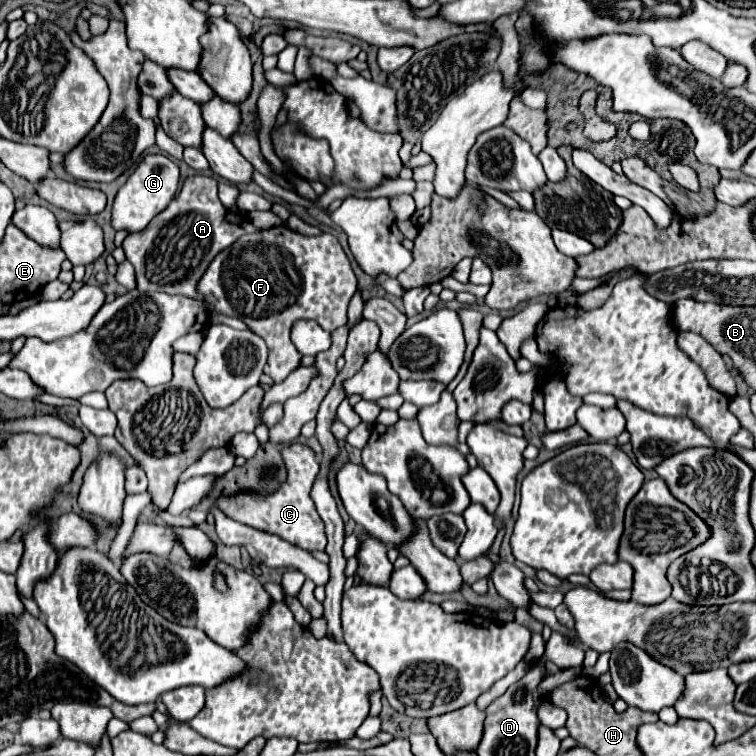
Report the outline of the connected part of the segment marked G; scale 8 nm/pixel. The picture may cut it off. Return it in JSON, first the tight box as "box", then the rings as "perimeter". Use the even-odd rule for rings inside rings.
{"box":[111,154,179,234],"perimeter":[[[149,154],[145,156],[135,172],[129,176],[127,184],[117,192],[113,200],[113,210],[111,210],[111,226],[115,230],[127,230],[129,234],[145,230],[145,226],[167,208],[167,204],[173,200],[177,192],[177,182],[179,182],[179,168],[173,160],[169,160],[163,154]]]}

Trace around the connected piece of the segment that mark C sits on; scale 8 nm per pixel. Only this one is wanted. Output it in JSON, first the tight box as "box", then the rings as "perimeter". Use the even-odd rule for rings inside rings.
{"box":[217,442,327,552],"perimeter":[[[293,442],[283,448],[283,458],[285,458],[285,464],[289,466],[289,478],[287,478],[285,486],[281,486],[281,490],[277,490],[277,494],[269,494],[269,496],[237,494],[233,498],[217,500],[217,506],[229,518],[233,518],[241,524],[247,524],[251,528],[275,534],[293,546],[299,546],[309,552],[325,550],[327,538],[325,538],[325,530],[323,530],[323,520],[319,518],[315,504],[311,500],[311,488],[313,488],[313,482],[319,474],[317,456],[307,446]]]}

